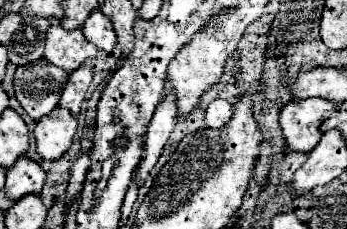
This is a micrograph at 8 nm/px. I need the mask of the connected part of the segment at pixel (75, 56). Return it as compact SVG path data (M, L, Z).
M60 25L48 29L44 59L62 67L66 73L78 69L88 57L94 57L98 49L90 45L82 33L82 29L66 31Z

